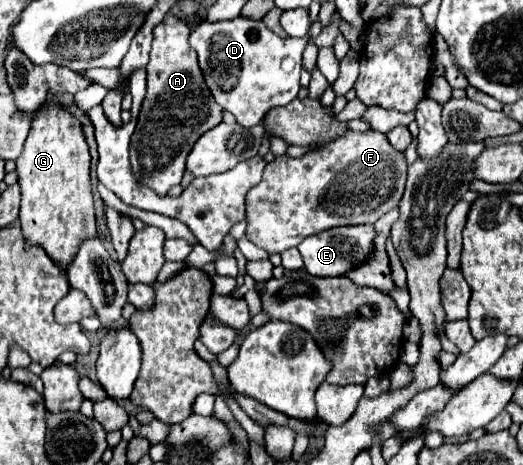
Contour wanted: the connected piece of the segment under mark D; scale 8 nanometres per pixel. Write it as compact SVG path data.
M239 16L235 20L199 24L191 32L189 42L199 54L199 66L213 98L231 112L241 126L251 128L259 124L271 108L285 106L297 98L301 54L307 46L307 38L281 38L265 28L261 20Z

